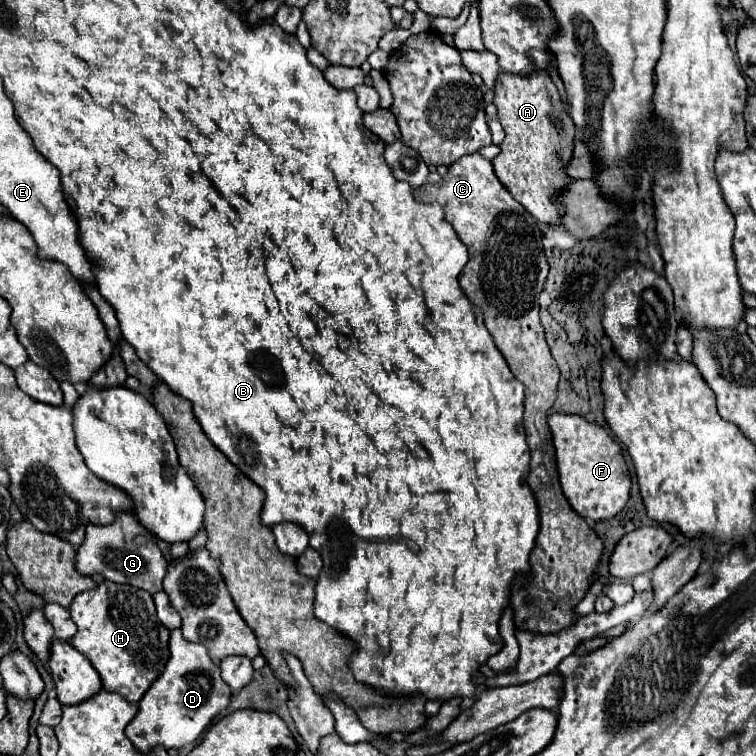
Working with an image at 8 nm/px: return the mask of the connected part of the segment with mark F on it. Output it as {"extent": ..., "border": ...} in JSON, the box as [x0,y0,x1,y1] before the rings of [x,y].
{"extent":[548,414,630,520],"border":[[[550,414],[548,420],[560,484],[570,506],[584,518],[608,520],[616,516],[630,496],[630,476],[622,458],[622,448],[598,424],[590,424],[578,414]]]}

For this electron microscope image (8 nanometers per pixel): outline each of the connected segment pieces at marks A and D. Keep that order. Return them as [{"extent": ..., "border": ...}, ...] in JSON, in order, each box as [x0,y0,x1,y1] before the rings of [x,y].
[{"extent":[492,70,576,224],"border":[[[544,70],[526,76],[500,72],[494,86],[494,106],[506,132],[500,144],[502,152],[492,160],[498,180],[534,218],[546,224],[560,224],[558,204],[554,204],[552,198],[570,182],[568,176],[564,176],[564,164],[568,164],[572,156],[576,128],[564,110],[556,84]]]},{"extent":[126,630,232,752],"border":[[[172,630],[168,648],[170,658],[164,672],[138,702],[140,710],[126,726],[126,736],[142,752],[148,752],[154,746],[184,748],[194,744],[204,734],[208,724],[230,704],[232,692],[220,676],[220,666],[210,660],[208,650],[202,644],[186,642],[180,630]]]}]

